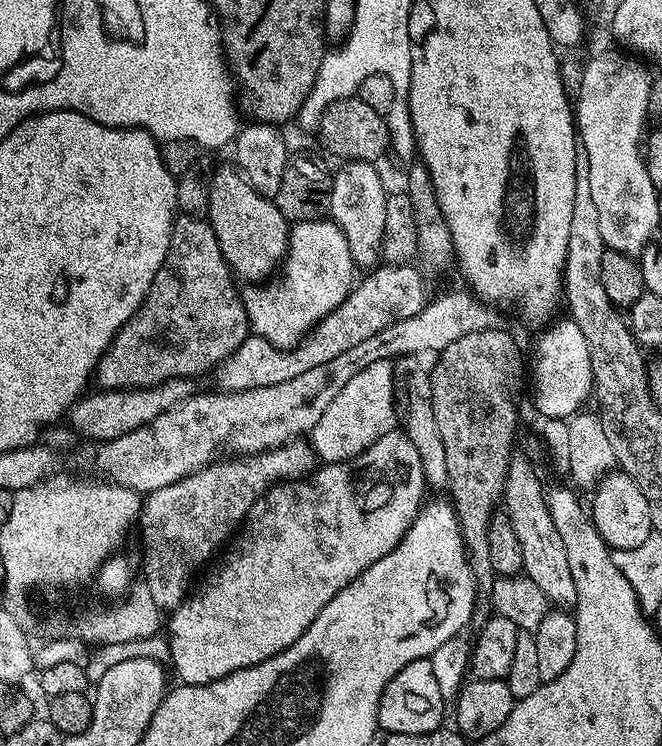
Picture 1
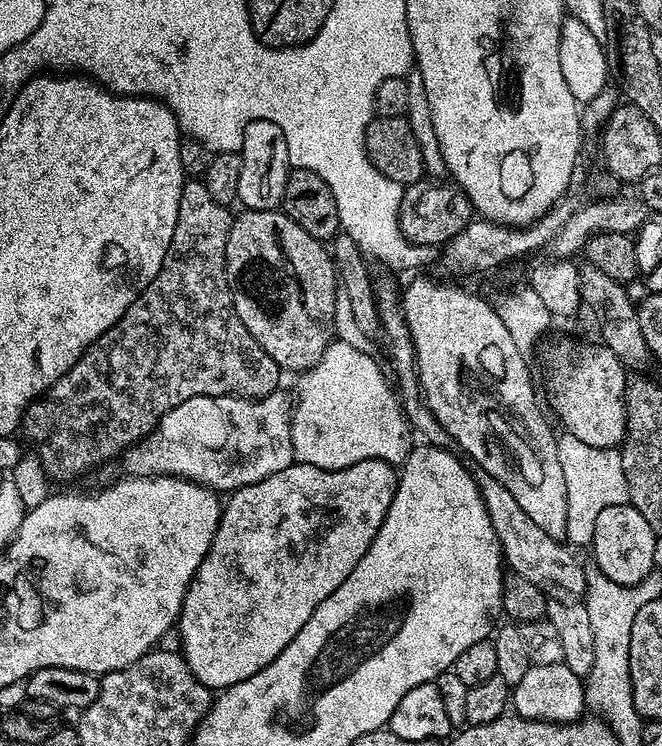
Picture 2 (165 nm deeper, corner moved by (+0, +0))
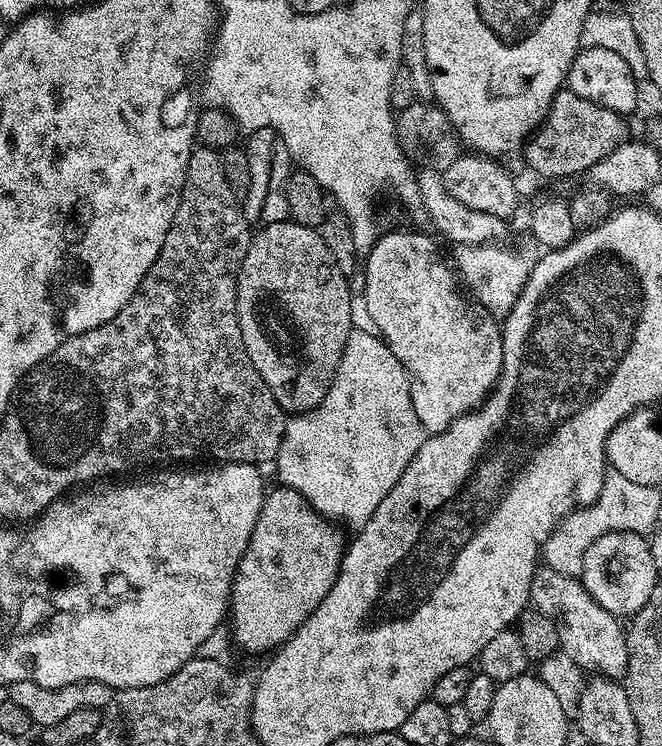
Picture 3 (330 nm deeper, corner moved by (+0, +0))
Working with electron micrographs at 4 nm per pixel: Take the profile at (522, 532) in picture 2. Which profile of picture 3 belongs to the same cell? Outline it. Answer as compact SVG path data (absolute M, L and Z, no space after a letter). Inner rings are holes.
M547 566L537 567L536 576L532 579L530 600L535 611L548 616L557 624L560 648L569 660L576 662L579 668L583 670L593 668L591 671L601 676L623 677L624 671L628 668L628 637L625 625L623 623L620 625L616 621L619 620L617 613L602 610L602 606L598 606L598 602L594 602L594 598L586 591L583 583L577 577L563 576L558 574L558 570Z

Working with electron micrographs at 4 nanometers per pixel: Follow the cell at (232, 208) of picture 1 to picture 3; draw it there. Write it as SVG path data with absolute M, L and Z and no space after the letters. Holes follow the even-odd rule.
M291 219L263 225L253 235L250 246L246 250L246 258L242 258L242 266L236 279L236 309L238 310L238 322L242 326L242 342L246 346L246 354L250 354L250 362L254 362L254 370L258 370L262 382L266 382L266 386L270 386L274 398L283 406L285 413L309 412L311 408L317 408L322 402L322 398L326 398L326 394L334 382L334 374L338 374L338 362L342 362L342 350L346 350L346 338L350 338L353 330L351 302L354 292L348 289L348 279L346 273L336 265L334 254L330 254L319 231L298 225Z

